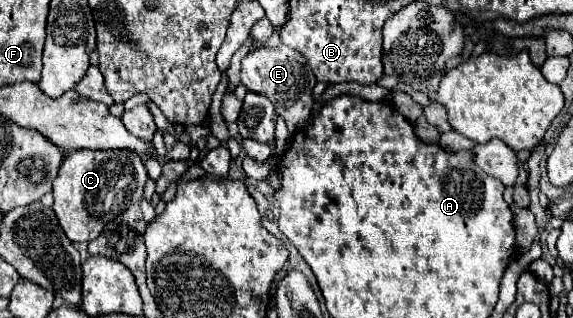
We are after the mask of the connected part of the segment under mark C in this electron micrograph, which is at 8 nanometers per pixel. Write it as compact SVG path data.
M75 151L67 155L59 167L59 175L53 181L53 211L59 219L59 225L63 227L65 235L75 241L93 241L109 221L113 221L113 215L119 215L125 211L125 207L139 203L143 199L143 189L149 175L145 169L145 163L141 155L133 155L133 151Z

